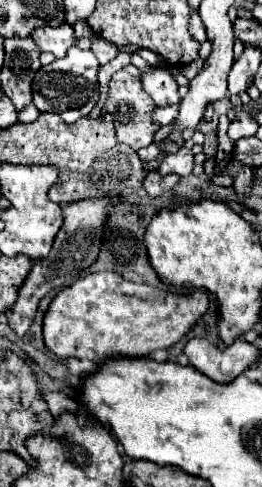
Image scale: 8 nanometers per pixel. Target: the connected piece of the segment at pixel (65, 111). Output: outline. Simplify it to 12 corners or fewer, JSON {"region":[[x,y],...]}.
{"region":[[92,50],[42,66],[34,104],[76,122],[96,106],[100,62]]}

